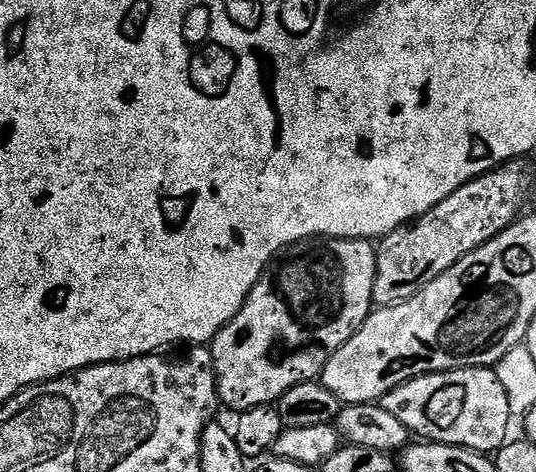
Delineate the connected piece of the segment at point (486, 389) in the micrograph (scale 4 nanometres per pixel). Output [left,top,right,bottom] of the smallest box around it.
[381,368,513,454]

